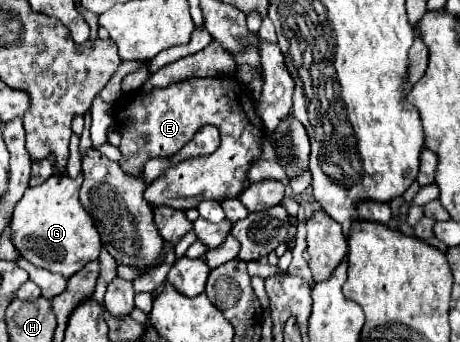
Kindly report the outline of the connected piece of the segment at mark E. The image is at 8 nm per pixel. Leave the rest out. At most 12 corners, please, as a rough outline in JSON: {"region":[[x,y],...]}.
{"region":[[196,77],[116,107],[120,167],[140,175],[200,127],[220,149],[148,185],[154,207],[246,187],[264,137],[246,87]]}

